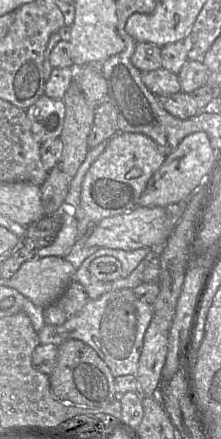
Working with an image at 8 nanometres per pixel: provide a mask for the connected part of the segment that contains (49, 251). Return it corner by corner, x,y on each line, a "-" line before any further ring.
63,203
56,214
62,218
62,227
51,245
36,250
37,257
58,256
64,258
77,240
78,220
75,217
75,208

